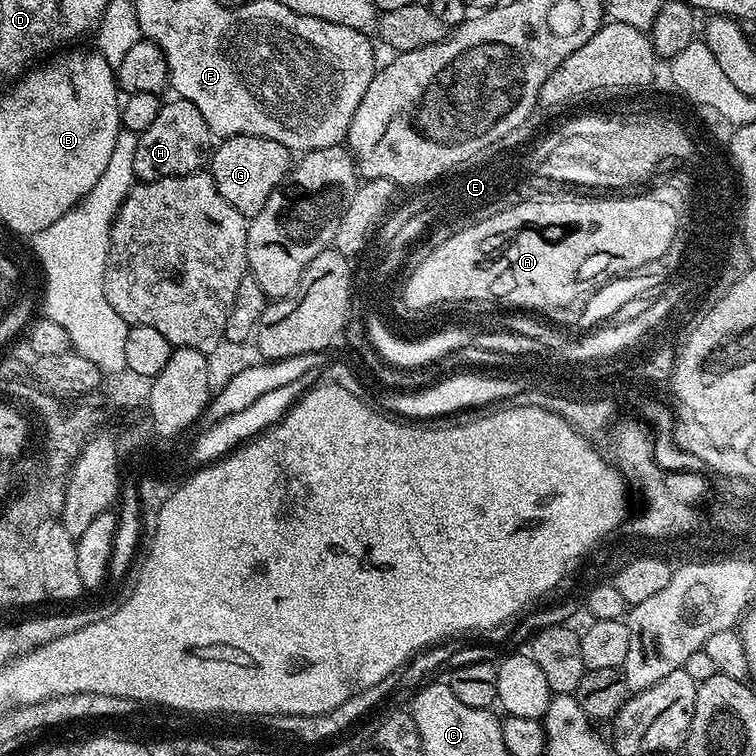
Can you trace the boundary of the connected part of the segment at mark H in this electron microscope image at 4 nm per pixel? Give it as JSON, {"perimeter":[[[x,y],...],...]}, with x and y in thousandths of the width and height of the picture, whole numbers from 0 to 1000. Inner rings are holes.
{"perimeter":[[[228,130],[224,138],[222,134],[213,136],[209,156],[204,156],[204,163],[181,179],[177,230],[181,239],[189,241],[262,228],[276,216],[282,196],[283,177],[278,167],[272,167],[272,156],[267,156],[262,140],[250,132]]]}

